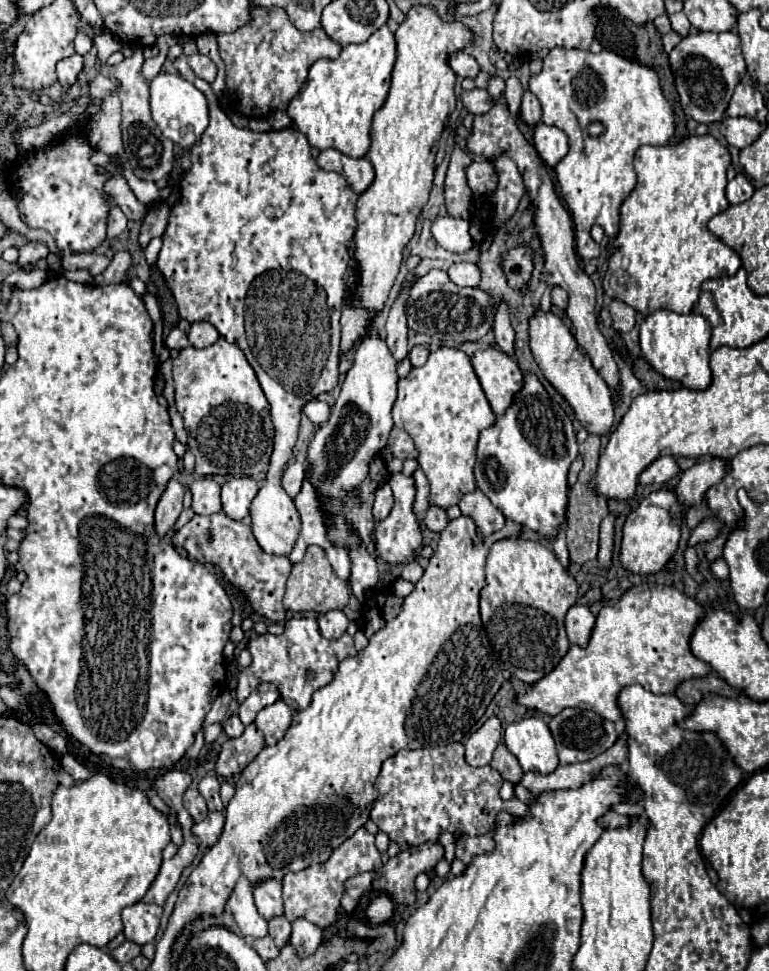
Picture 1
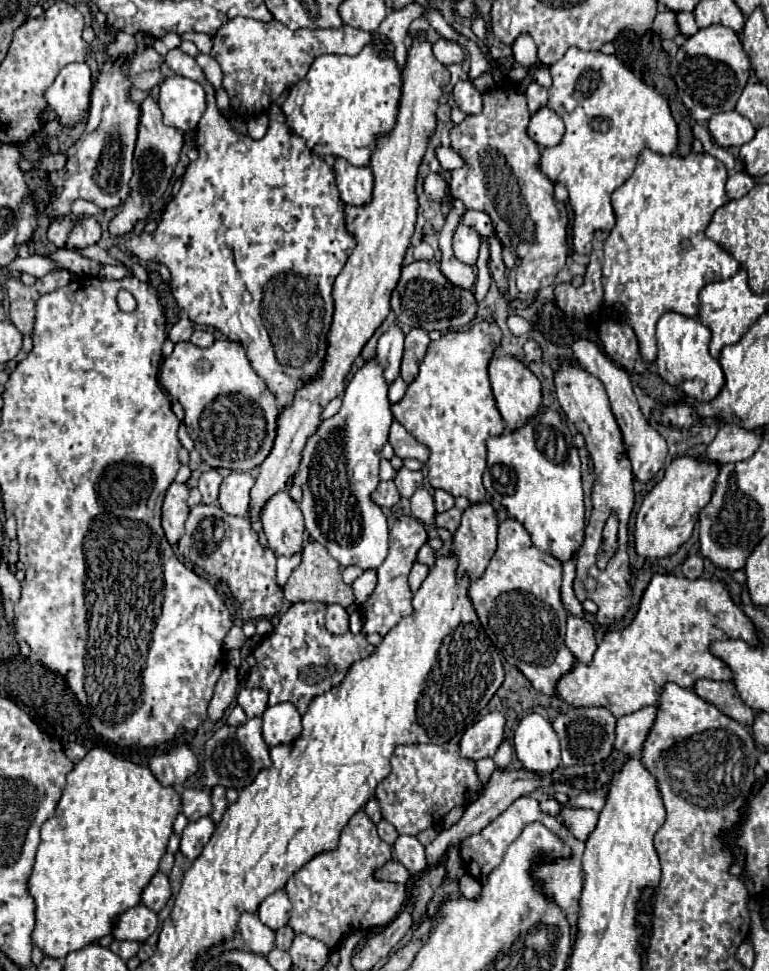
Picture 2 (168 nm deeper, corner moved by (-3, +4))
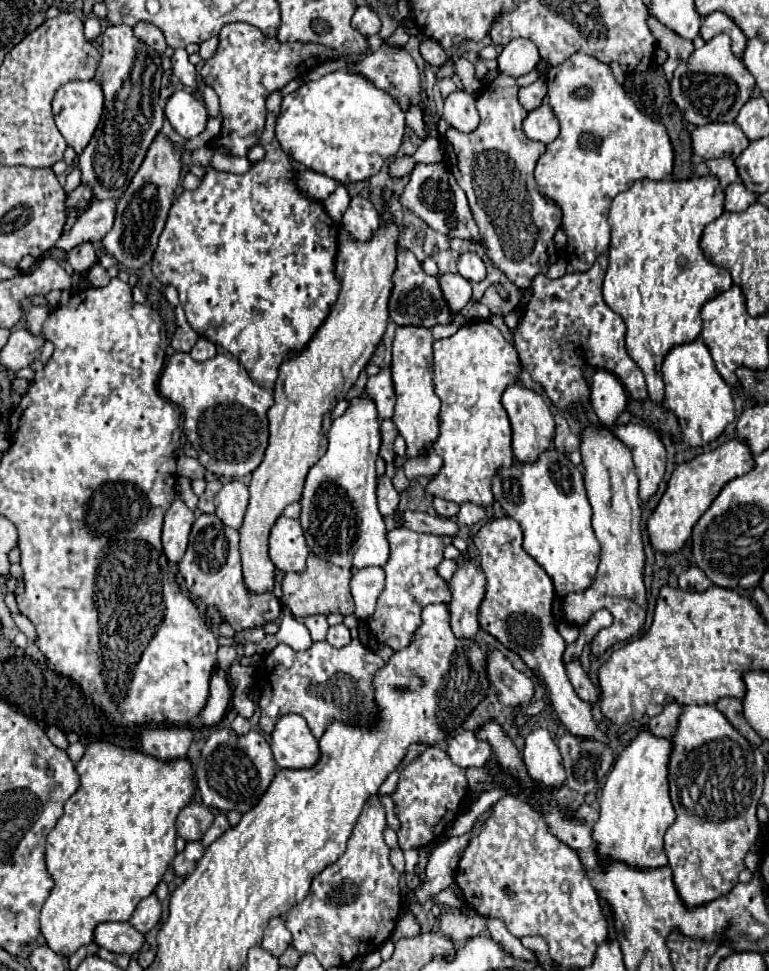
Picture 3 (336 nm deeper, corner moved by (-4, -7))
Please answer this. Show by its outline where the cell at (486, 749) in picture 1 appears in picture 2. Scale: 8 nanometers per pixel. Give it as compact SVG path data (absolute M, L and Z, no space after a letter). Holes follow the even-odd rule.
M497 711L485 715L481 721L471 725L459 741L461 757L473 761L483 757L493 757L493 753L503 741L503 725L505 725L505 717Z

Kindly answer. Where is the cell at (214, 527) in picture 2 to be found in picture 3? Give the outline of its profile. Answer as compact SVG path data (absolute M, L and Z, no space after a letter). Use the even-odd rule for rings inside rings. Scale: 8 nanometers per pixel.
M200 514L192 524L190 544L178 566L188 590L196 594L202 602L216 606L224 614L228 624L236 632L242 632L250 628L262 628L268 622L274 622L280 616L282 608L274 592L250 592L246 588L240 564L238 536L238 530L222 524L216 514Z

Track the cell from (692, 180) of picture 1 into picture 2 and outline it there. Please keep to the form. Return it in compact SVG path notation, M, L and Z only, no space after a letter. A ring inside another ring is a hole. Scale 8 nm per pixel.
M643 149L633 175L611 195L617 223L605 241L601 277L605 303L623 307L625 321L637 335L639 353L649 363L657 357L655 325L659 317L669 311L695 317L699 291L739 271L739 263L705 237L713 213L729 201L725 181L727 169L711 155L675 157Z

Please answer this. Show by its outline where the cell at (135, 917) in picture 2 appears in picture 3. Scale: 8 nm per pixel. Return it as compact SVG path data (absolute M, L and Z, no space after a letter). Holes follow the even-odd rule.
M104 922L94 930L94 942L116 954L136 954L144 946L144 934L130 922Z

